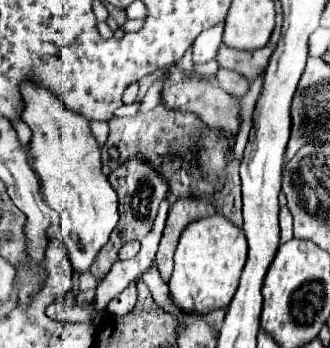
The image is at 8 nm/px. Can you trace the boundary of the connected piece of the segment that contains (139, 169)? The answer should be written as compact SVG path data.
M130 160L130 162L122 164L120 168L116 168L114 172L108 174L108 182L118 192L120 222L118 222L116 230L112 232L112 238L108 240L108 246L104 246L104 250L100 250L100 258L96 258L96 262L92 266L92 274L98 280L106 278L106 274L112 268L112 264L118 260L120 248L126 242L130 242L130 240L142 240L152 230L158 206L160 206L160 202L164 200L164 196L168 192L168 186L166 186L164 178L150 164L144 164L142 160Z

